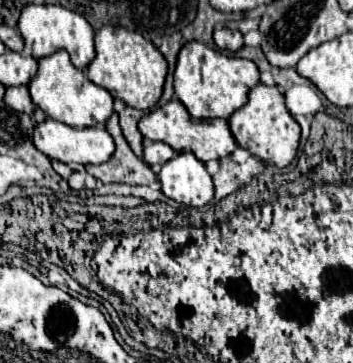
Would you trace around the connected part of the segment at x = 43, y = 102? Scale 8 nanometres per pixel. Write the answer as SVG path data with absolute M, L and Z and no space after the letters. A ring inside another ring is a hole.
M63 49L39 59L37 75L29 81L29 93L33 103L43 109L47 117L77 129L103 125L113 113L113 97L109 95L109 91L89 81L81 69L75 69Z

